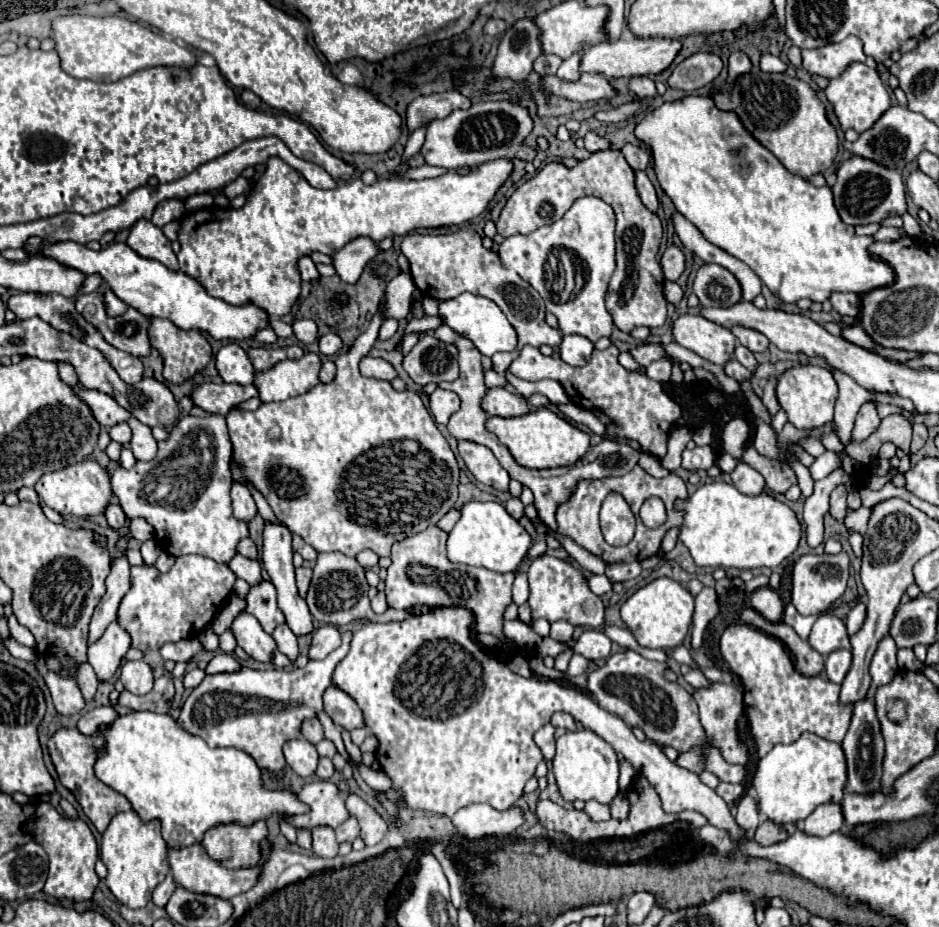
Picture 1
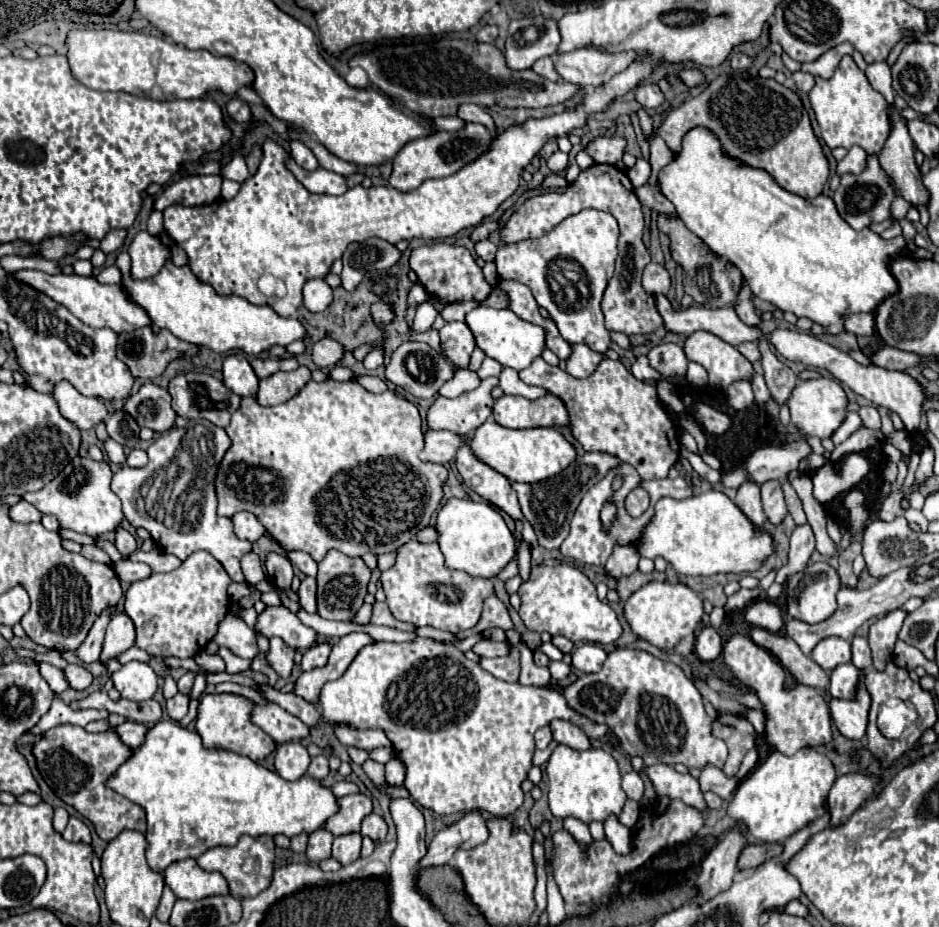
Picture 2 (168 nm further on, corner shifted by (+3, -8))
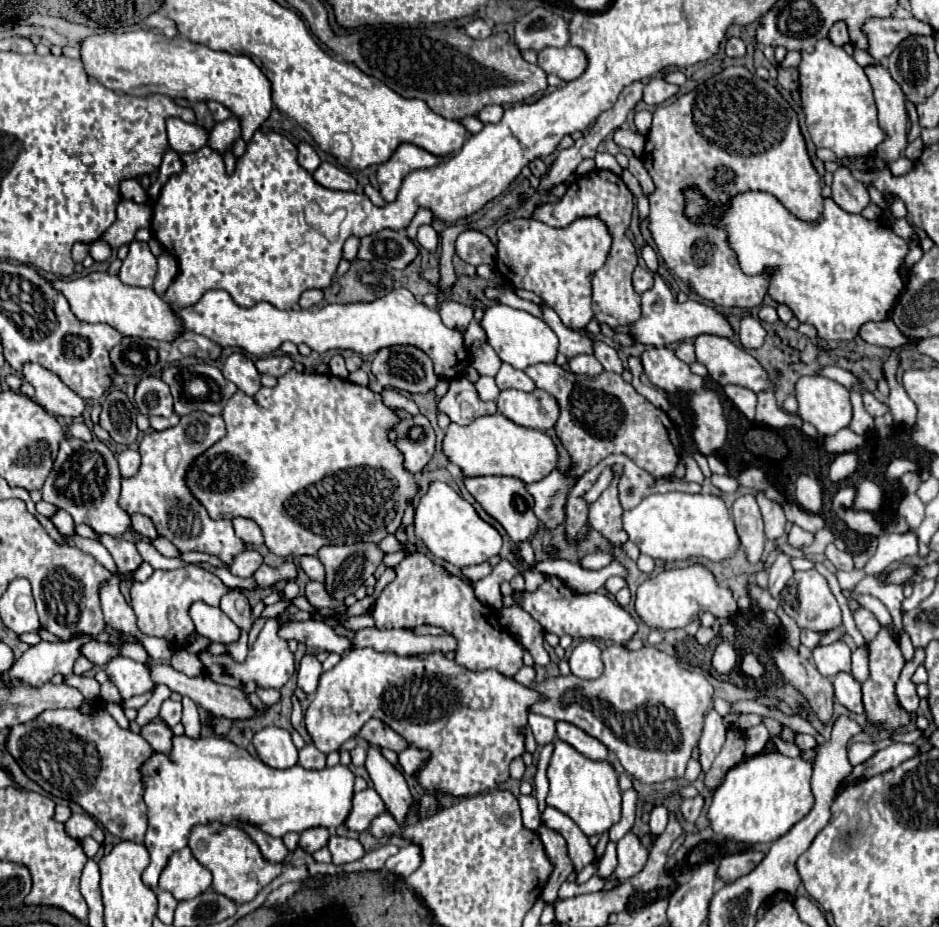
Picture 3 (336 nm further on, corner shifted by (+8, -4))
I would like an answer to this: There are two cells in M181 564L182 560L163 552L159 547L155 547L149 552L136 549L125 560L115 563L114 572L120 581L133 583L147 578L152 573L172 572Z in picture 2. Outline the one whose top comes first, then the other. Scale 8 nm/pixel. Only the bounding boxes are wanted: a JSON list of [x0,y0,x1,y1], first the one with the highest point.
[[127,547,182,573],[114,558,152,583]]

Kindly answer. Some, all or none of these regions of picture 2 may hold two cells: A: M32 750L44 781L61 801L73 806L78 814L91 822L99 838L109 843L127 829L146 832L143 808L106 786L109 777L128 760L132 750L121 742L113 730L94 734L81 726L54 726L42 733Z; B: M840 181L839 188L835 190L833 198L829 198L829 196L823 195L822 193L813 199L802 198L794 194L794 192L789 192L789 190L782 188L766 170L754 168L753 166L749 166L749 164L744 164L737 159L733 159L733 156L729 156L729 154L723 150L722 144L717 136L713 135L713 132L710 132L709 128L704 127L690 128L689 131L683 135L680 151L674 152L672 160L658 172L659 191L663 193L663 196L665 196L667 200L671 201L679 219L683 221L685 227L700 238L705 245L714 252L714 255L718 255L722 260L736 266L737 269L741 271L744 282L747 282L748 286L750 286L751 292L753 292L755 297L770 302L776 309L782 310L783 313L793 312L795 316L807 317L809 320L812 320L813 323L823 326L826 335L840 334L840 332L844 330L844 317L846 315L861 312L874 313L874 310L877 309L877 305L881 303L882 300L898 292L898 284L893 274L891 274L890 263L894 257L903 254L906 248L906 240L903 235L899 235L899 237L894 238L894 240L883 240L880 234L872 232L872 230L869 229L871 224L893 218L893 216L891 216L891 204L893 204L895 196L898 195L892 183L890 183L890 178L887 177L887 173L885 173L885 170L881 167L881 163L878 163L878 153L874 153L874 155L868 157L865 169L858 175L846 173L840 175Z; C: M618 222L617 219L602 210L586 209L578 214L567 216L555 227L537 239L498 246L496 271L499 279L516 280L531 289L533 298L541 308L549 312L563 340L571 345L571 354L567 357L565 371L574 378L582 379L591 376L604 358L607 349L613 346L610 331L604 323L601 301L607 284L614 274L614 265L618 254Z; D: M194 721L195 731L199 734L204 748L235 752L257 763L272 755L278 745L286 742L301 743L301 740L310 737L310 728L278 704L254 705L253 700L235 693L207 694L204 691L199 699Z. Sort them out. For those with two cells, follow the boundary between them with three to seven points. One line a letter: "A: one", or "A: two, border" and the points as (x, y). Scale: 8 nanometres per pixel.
A: one
B: two, border (832, 198), (838, 213), (853, 228), (858, 230), (863, 227), (868, 228)
C: two, border (572, 345), (579, 342), (586, 343), (594, 351), (599, 351), (603, 355)
D: two, border (254, 705), (250, 710), (250, 718), (278, 744)

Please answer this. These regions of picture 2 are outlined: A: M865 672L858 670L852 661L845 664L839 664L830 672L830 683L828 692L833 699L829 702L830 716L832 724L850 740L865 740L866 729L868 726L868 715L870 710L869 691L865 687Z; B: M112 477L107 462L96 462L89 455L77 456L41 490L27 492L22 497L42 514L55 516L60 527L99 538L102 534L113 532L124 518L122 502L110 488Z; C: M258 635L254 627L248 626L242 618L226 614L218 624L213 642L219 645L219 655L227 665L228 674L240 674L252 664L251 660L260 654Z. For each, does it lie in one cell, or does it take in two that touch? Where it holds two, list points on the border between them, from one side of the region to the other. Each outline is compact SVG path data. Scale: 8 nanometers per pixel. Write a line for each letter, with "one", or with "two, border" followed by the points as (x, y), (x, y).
A: two, border (860, 671), (853, 696), (851, 698), (833, 698)
B: one
C: two, border (220, 647), (224, 646), (236, 655), (247, 658), (250, 661)

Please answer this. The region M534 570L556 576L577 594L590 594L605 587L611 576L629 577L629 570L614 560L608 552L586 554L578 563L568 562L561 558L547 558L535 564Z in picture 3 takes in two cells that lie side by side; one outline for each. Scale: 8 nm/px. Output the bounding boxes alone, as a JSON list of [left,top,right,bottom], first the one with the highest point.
[[577,552,615,571],[534,558,629,594]]

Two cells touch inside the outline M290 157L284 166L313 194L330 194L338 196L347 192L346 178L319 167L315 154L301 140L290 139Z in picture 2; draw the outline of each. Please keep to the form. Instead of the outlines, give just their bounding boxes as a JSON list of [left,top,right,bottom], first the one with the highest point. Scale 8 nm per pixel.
[[290,139,319,171],[284,157,348,196]]

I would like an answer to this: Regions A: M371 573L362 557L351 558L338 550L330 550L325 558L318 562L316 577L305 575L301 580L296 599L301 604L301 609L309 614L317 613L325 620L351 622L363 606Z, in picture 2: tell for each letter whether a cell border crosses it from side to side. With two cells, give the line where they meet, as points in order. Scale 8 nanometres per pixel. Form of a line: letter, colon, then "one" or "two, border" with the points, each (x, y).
A: two, border (316, 577), (315, 595), (316, 612)

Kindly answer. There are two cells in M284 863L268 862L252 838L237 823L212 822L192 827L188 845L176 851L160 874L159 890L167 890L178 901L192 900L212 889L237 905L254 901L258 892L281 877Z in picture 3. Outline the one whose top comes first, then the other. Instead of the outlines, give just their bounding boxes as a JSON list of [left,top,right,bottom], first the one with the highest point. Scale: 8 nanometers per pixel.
[[188,821,285,905],[158,845,212,901]]

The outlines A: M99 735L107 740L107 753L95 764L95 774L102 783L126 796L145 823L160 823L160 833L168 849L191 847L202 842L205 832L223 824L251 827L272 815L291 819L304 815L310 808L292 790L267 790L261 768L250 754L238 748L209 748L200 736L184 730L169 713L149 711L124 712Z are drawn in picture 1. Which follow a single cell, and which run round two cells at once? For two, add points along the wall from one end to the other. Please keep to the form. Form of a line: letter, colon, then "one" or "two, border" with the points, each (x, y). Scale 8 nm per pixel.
A: one

